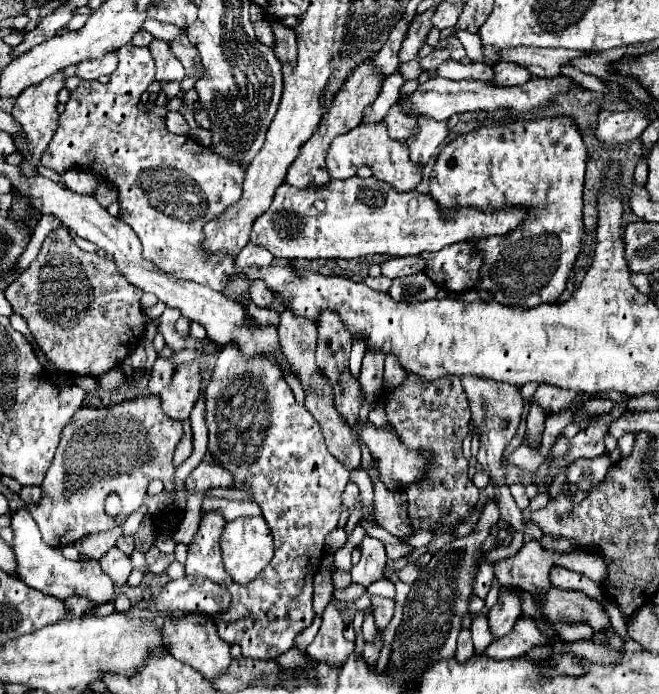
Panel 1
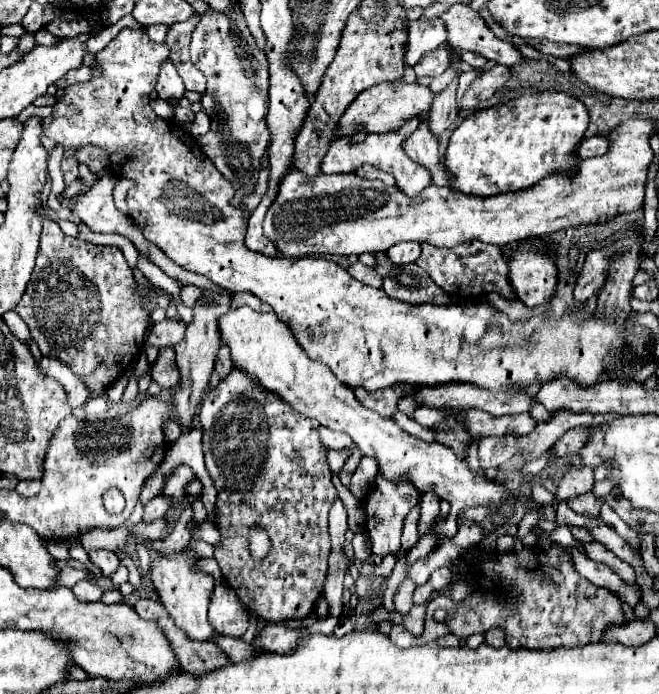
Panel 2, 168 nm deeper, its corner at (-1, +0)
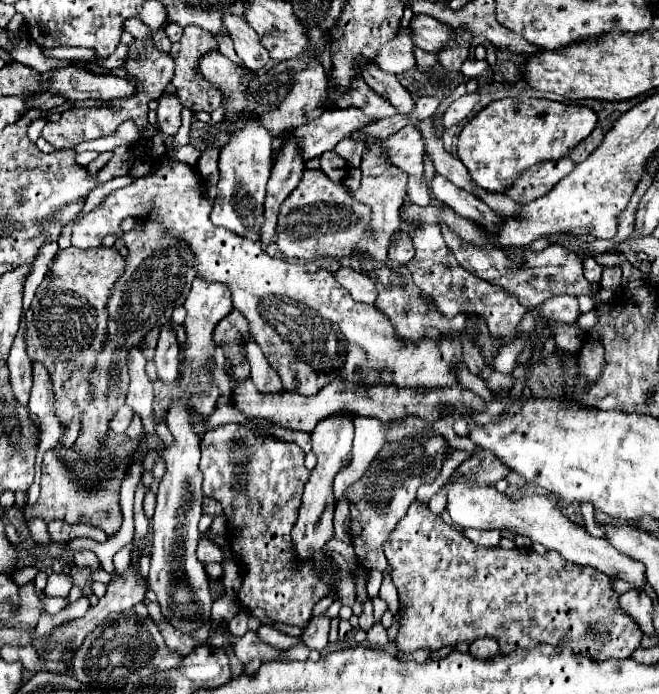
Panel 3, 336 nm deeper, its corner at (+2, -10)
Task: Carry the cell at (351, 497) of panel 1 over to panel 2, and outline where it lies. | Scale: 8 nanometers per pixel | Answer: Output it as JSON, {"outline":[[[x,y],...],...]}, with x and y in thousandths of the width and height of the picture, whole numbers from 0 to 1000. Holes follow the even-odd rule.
{"outline":[[[549,659],[543,676],[537,679],[537,684],[531,693],[531,707],[543,719],[549,719],[558,702],[558,707],[564,699],[564,690],[574,682],[574,664],[568,664],[568,659]]]}

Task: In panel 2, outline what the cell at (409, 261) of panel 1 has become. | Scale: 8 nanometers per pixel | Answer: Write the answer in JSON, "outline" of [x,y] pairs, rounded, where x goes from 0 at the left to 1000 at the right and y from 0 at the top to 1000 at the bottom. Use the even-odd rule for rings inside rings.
{"outline":[[[604,350],[604,353],[595,353],[589,359],[589,373],[601,382],[613,382],[613,379],[625,379],[631,376],[637,367],[637,353],[634,350]]]}

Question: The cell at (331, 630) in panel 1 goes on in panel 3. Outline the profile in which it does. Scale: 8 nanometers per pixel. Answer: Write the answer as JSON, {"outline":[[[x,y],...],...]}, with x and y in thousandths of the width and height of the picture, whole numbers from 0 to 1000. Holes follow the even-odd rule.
{"outline":[[[542,601],[542,604],[536,604],[536,610],[539,610],[536,664],[533,664],[530,673],[514,679],[505,690],[508,725],[517,722],[517,716],[527,710],[530,699],[542,696],[548,690],[548,684],[554,684],[554,679],[560,676],[566,659],[572,656],[572,650],[587,635],[587,624],[590,624],[587,618],[581,618],[584,610],[578,610],[578,604]]]}

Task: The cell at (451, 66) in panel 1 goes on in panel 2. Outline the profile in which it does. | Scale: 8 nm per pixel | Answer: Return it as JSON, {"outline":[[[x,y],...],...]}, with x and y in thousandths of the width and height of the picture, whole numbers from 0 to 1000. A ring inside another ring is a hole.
{"outline":[[[680,97],[680,99],[677,99],[671,108],[659,111],[659,114],[656,114],[656,120],[653,120],[649,125],[656,125],[656,131],[659,131],[659,134],[668,134],[668,131],[671,131],[671,128],[674,128],[674,125],[677,125],[683,117],[686,117],[686,111],[689,111],[686,97]]]}

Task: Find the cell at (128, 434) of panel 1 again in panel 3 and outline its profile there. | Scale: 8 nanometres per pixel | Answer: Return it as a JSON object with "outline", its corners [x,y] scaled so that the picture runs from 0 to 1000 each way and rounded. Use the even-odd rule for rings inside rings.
{"outline":[[[80,647],[65,656],[62,667],[62,713],[53,728],[35,728],[35,748],[44,756],[50,748],[65,748],[68,754],[93,748],[99,754],[129,754],[156,762],[165,774],[178,768],[178,762],[187,754],[184,731],[181,731],[181,705],[190,684],[193,667],[178,664],[171,676],[156,676],[150,690],[141,696],[132,696],[129,690],[117,687],[111,673],[105,673]]]}

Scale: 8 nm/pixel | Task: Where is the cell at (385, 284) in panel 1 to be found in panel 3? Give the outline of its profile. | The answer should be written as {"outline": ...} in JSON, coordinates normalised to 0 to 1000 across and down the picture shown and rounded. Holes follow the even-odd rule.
{"outline":[[[517,385],[508,393],[508,402],[533,422],[533,428],[539,434],[569,437],[569,411],[554,396],[548,396],[545,390],[539,390],[533,385]]]}

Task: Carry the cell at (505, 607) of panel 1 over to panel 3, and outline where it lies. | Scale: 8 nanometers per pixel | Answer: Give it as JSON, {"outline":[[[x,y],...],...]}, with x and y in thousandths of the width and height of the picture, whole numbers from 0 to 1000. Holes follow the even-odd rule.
{"outline":[[[724,921],[715,927],[712,932],[712,941],[727,947],[727,950],[739,950],[739,947],[748,947],[757,941],[757,932],[754,932],[754,924],[751,921]]]}

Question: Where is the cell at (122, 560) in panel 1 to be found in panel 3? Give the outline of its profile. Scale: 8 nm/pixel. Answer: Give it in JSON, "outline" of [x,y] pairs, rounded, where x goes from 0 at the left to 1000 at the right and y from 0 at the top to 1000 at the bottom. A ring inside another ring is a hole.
{"outline":[[[117,794],[111,800],[111,805],[114,805],[117,817],[135,817],[141,823],[153,820],[153,811],[150,811],[150,805],[147,805],[147,800],[141,794]]]}

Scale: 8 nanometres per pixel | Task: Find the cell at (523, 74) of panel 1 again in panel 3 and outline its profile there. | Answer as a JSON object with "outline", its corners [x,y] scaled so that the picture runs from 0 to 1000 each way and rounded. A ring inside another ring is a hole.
{"outline":[[[721,131],[721,134],[709,134],[709,137],[703,137],[703,140],[697,140],[697,143],[690,143],[681,154],[678,154],[678,160],[675,160],[675,166],[672,166],[672,183],[687,183],[687,180],[693,180],[693,177],[700,177],[715,160],[718,160],[718,154],[727,148],[727,134]]]}

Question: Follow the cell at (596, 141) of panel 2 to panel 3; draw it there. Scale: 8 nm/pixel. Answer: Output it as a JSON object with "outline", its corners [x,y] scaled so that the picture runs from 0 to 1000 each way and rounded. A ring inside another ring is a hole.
{"outline":[[[854,226],[848,232],[830,232],[830,235],[815,235],[806,244],[800,244],[766,278],[781,290],[781,293],[803,293],[833,275],[845,261],[851,261],[857,252],[863,252],[873,241],[873,232],[863,226]]]}

